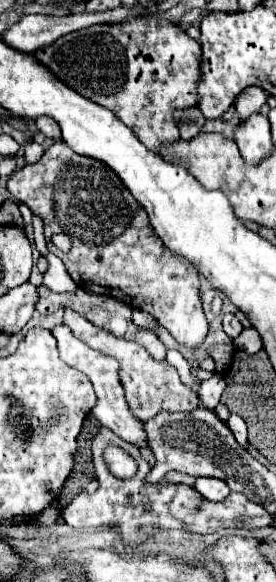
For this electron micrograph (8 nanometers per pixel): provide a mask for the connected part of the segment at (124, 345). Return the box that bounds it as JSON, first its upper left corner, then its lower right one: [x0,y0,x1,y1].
[65,307,199,421]

